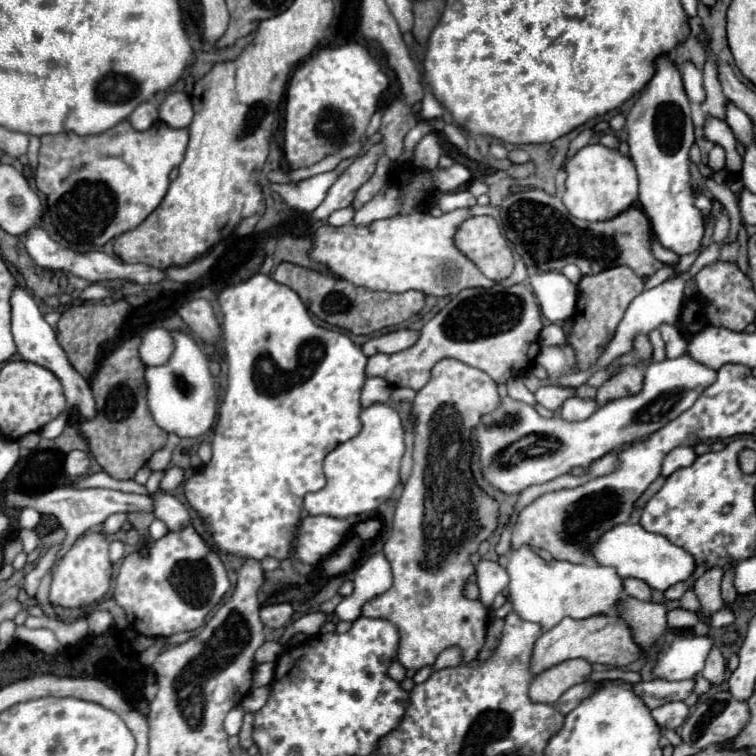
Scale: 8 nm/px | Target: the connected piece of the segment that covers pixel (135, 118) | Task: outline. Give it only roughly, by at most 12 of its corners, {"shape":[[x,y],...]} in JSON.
{"shape":[[143,102],[129,116],[135,130],[145,132],[159,120],[159,110]]}

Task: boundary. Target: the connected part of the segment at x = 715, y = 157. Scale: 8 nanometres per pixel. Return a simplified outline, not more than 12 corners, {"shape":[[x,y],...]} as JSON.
{"shape":[[716,145],[709,154],[714,172],[725,167],[725,150]]}

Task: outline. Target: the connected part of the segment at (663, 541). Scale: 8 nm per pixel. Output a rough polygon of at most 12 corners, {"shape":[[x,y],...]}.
{"shape":[[641,524],[605,532],[593,558],[659,592],[697,568]]}

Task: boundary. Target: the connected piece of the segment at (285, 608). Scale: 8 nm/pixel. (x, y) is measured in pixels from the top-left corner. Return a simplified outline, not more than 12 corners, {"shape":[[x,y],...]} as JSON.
{"shape":[[291,604],[261,608],[261,622],[267,628],[281,628],[293,614]]}

